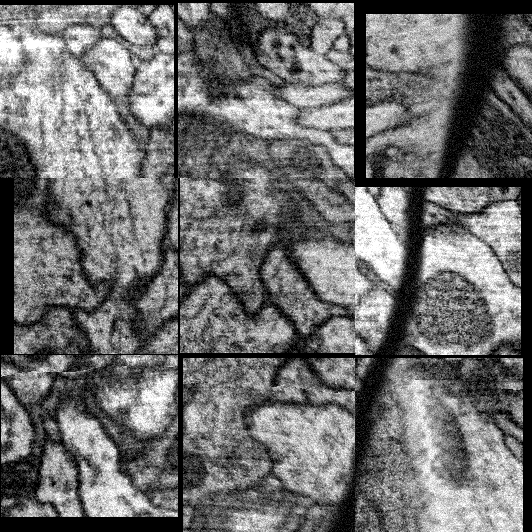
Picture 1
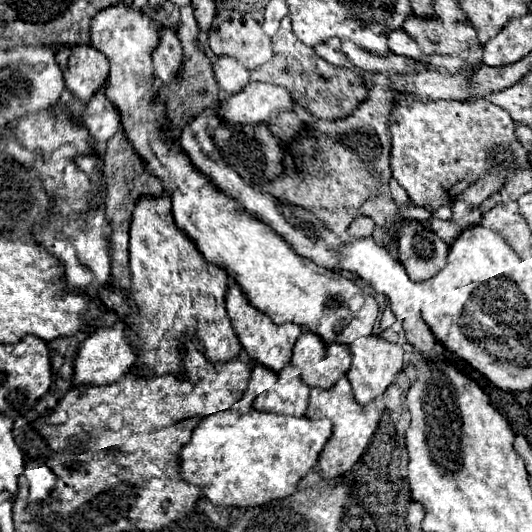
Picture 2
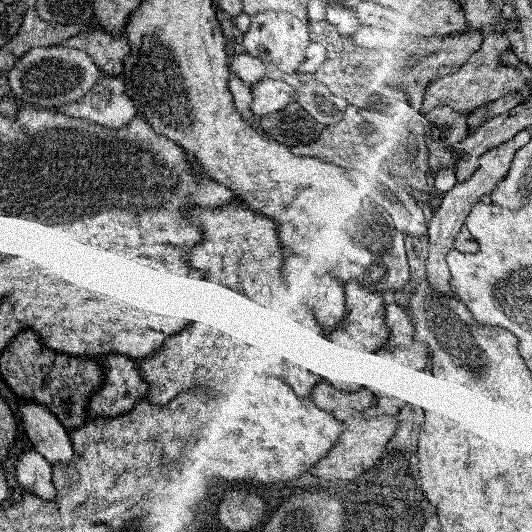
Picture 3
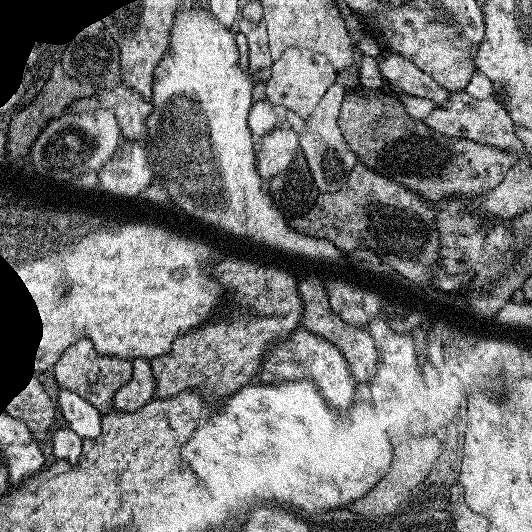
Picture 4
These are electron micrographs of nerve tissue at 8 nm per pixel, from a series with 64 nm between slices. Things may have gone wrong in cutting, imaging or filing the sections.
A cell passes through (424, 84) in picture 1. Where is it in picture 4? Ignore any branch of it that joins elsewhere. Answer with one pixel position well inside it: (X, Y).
(442, 166)

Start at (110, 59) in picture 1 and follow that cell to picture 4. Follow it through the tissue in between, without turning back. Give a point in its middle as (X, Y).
(133, 114)

